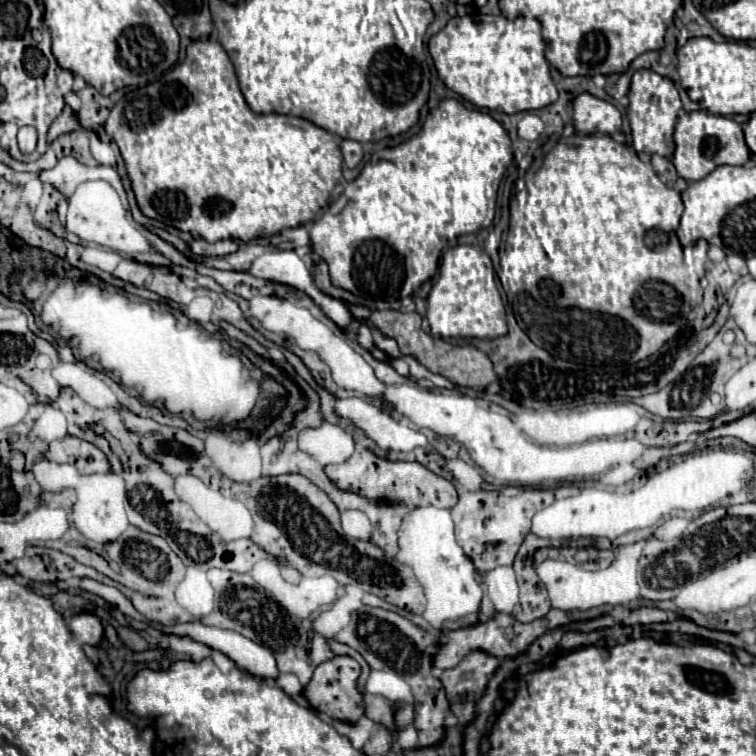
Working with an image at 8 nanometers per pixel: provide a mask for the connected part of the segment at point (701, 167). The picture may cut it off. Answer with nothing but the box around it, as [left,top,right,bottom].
[674,110,750,182]

